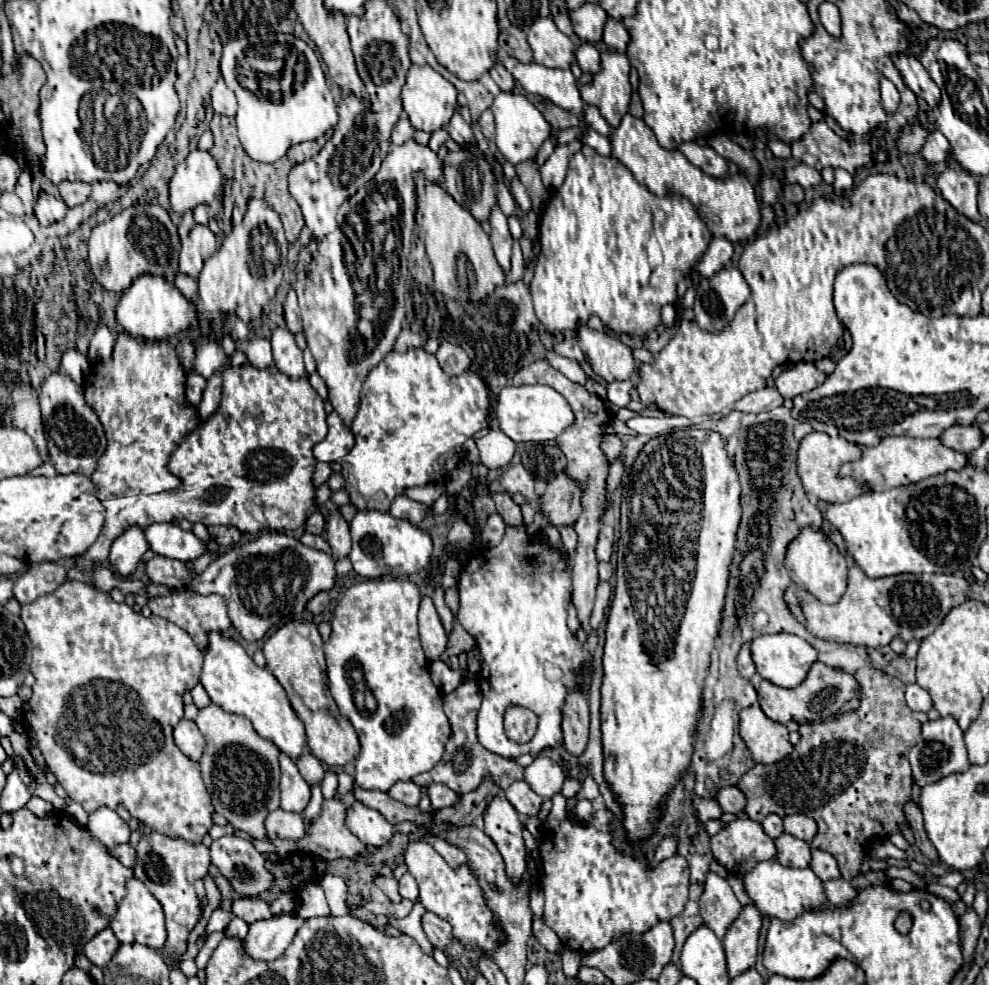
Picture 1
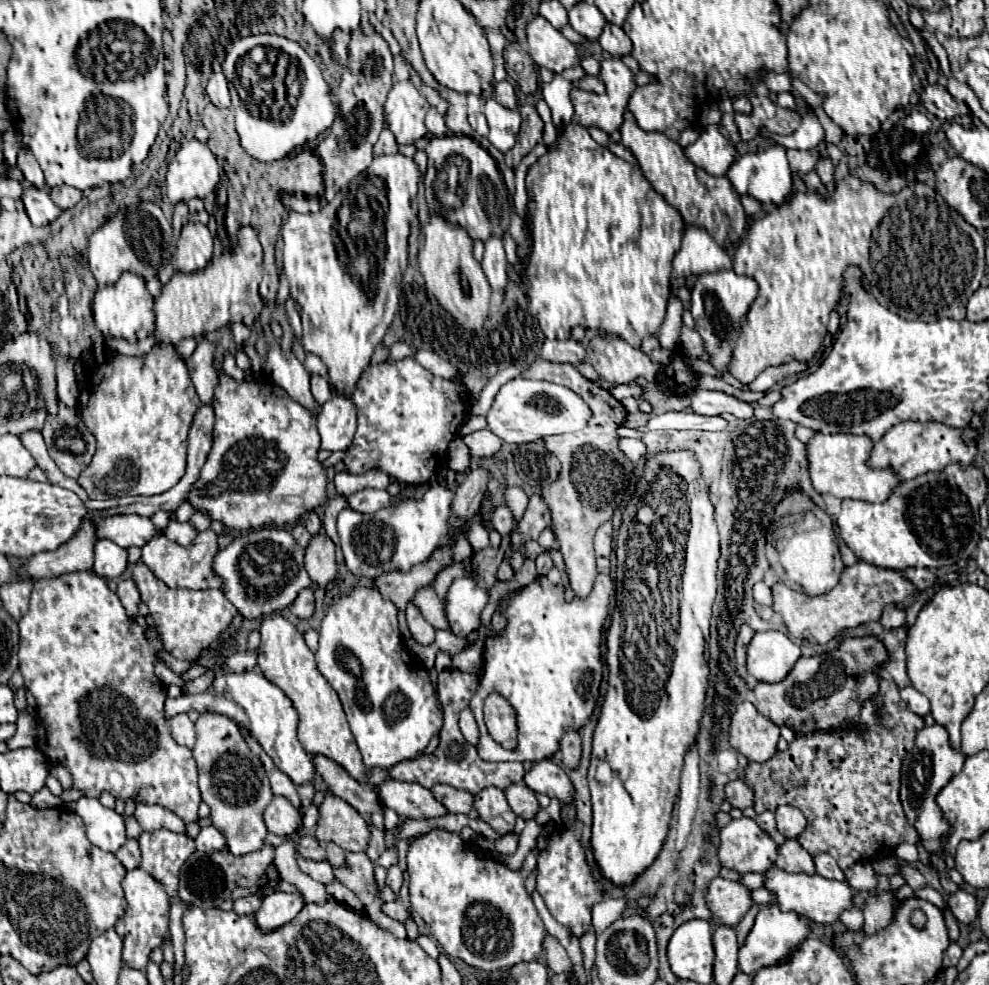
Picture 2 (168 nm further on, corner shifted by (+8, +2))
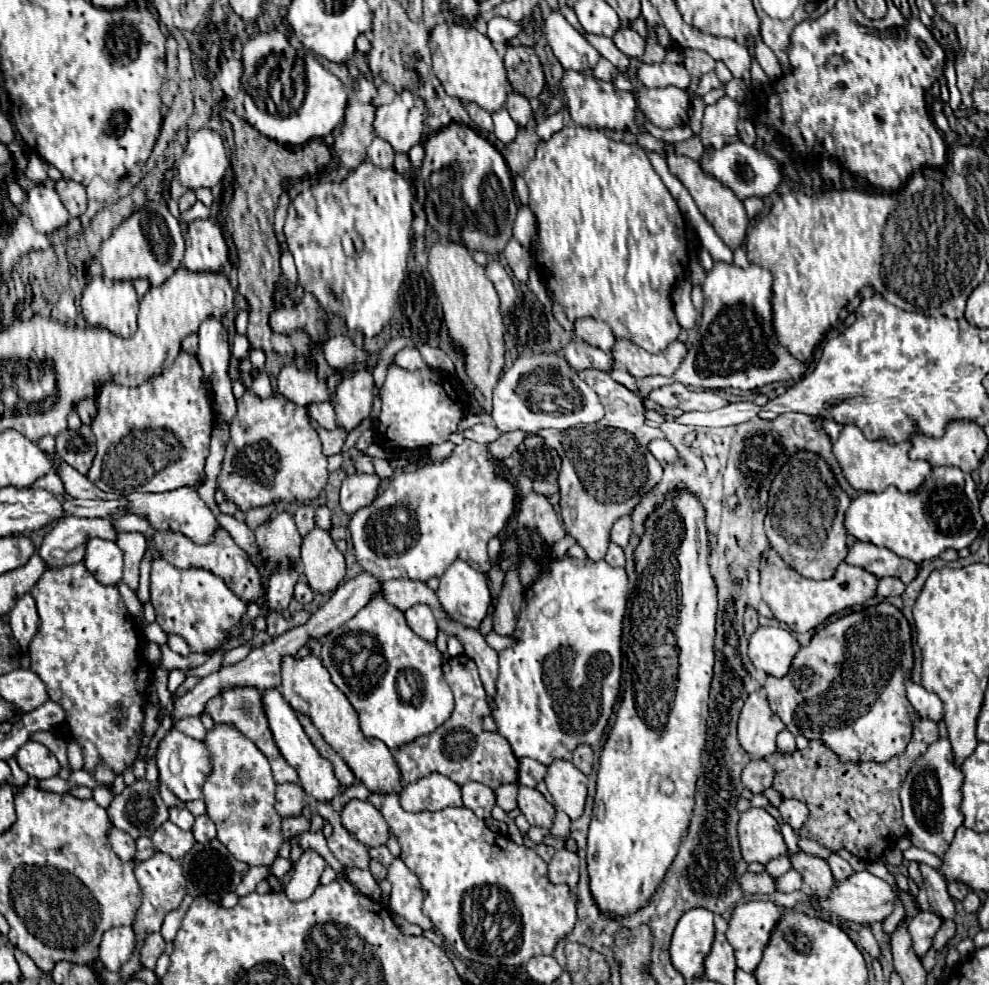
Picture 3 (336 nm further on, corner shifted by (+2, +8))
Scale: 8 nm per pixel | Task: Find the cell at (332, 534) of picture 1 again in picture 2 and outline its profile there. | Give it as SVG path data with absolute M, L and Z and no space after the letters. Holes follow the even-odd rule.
M318 533L310 539L310 545L304 553L304 565L314 585L326 587L338 573L338 565L334 559L336 545L328 539L326 533Z

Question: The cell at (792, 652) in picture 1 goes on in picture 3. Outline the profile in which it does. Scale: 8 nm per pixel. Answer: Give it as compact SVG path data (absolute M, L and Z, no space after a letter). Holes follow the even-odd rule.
M758 627L750 637L750 661L772 677L784 677L800 643L784 627Z

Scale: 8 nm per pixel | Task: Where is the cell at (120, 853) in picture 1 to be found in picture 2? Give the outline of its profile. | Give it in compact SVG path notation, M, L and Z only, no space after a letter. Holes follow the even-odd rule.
M128 839L126 845L116 853L116 857L122 861L126 869L136 869L140 865L140 847L136 839Z

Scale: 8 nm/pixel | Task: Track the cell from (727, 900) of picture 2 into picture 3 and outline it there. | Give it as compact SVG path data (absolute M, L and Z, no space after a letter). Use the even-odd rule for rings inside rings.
M766 871L762 873L744 873L740 877L740 889L744 893L774 893L774 877L770 877Z

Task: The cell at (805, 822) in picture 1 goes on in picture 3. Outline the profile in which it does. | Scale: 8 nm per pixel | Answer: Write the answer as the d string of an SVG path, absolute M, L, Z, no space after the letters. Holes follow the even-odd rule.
M784 799L782 805L778 807L778 811L780 811L784 823L788 823L794 831L798 831L808 819L808 807L796 799Z

